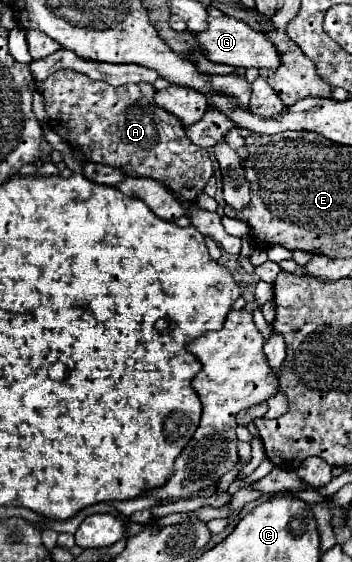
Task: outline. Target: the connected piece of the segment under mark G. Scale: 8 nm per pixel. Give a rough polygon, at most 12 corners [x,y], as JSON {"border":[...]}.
{"border":[[208,18],[196,40],[214,64],[278,68],[262,32],[236,18]]}

